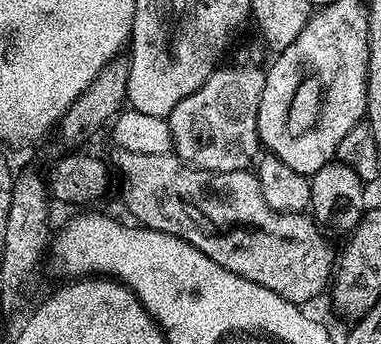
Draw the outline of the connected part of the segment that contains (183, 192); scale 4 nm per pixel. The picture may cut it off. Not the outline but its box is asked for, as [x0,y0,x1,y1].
[117,151,336,306]

